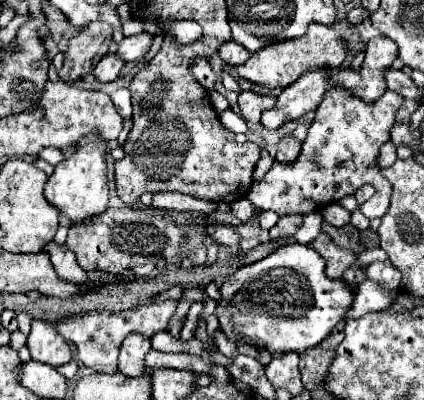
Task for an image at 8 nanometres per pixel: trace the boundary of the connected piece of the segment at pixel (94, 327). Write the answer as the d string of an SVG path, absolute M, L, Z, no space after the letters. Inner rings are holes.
M154 297L138 307L132 307L128 311L120 311L120 313L110 313L110 311L96 311L96 313L82 313L82 315L72 315L66 319L60 319L54 323L56 331L70 343L76 345L78 349L78 359L82 359L82 365L90 367L92 371L100 371L100 373L116 373L116 365L118 365L118 353L120 353L120 345L122 341L130 335L130 333L138 333L146 339L152 339L156 333L160 331L168 331L168 325L174 317L178 301L176 299L166 299L166 301L156 301Z

